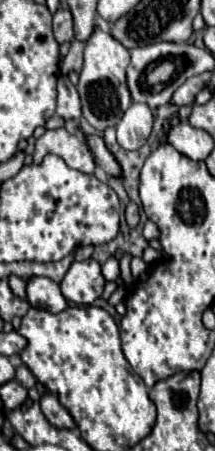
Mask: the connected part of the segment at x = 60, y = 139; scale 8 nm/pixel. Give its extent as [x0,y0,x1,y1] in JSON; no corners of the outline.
[33,128,97,174]

